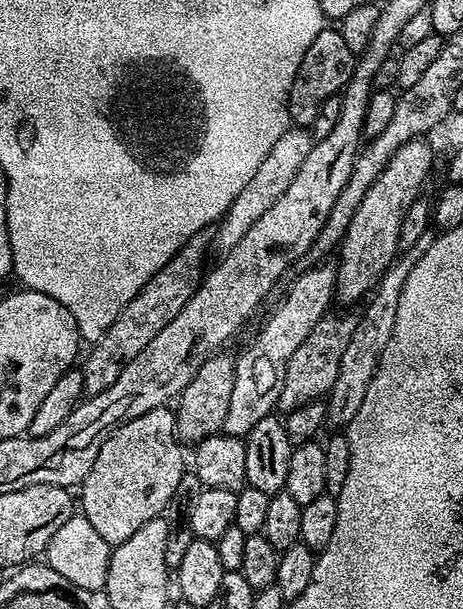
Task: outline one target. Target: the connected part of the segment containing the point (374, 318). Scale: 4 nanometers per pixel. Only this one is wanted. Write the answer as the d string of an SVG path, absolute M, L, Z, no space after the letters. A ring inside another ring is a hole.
M429 226L422 232L421 238L413 243L413 247L401 251L395 261L388 266L382 276L382 280L373 290L371 296L365 303L366 308L357 319L353 335L350 336L346 349L342 352L341 363L338 366L337 379L331 392L325 397L325 421L334 428L344 428L351 425L354 416L358 414L358 409L362 406L363 397L366 396L366 388L370 386L373 379L373 372L377 370L380 362L380 355L385 351L386 344L389 343L390 336L393 335L393 326L397 319L398 301L405 287L407 276L419 259L426 256L427 251L434 240L437 239L438 232L435 227Z

